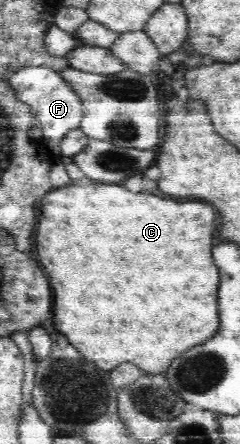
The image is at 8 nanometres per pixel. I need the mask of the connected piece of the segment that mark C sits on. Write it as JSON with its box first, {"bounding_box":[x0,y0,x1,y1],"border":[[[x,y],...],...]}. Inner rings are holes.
{"bounding_box":[36,182,218,375],"border":[[[76,182],[74,186],[58,188],[42,198],[42,216],[38,220],[38,230],[36,230],[36,250],[38,250],[38,260],[46,268],[46,274],[50,276],[50,288],[54,288],[54,314],[52,322],[56,330],[66,336],[69,344],[74,345],[88,360],[102,370],[114,370],[120,363],[132,362],[138,364],[140,370],[146,374],[165,375],[179,353],[186,352],[187,349],[194,348],[195,345],[202,344],[202,340],[210,340],[218,332],[218,268],[214,268],[212,260],[212,236],[216,230],[216,212],[212,204],[204,204],[198,200],[188,200],[188,202],[176,202],[176,200],[164,200],[152,194],[132,194],[120,184],[102,184],[102,182],[92,182],[92,184],[82,184]]]}

